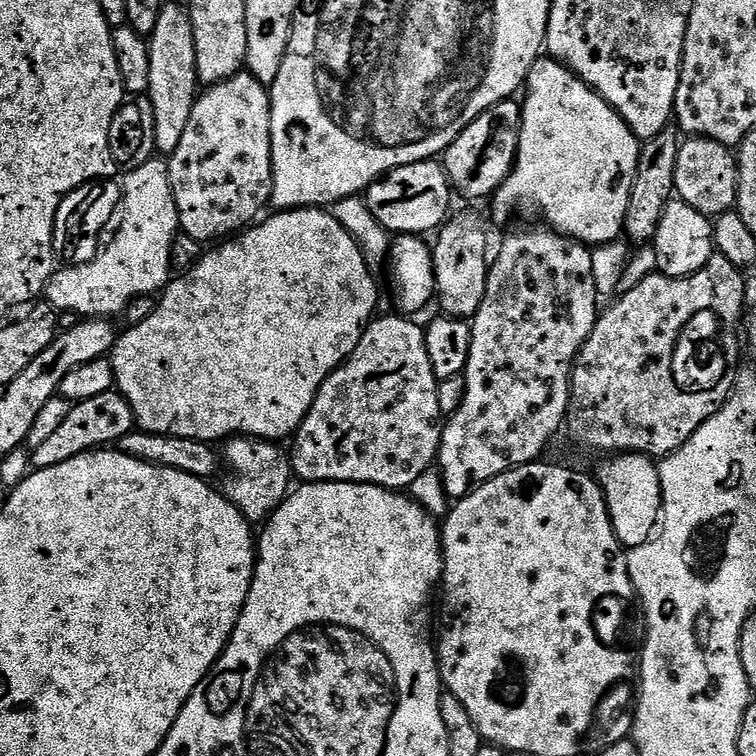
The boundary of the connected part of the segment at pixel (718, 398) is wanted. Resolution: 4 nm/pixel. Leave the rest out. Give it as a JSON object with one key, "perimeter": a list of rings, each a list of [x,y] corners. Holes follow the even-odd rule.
{"perimeter":[[[714,254],[702,270],[698,270],[693,276],[683,276],[677,280],[671,276],[653,274],[644,281],[639,282],[634,290],[625,296],[616,299],[614,304],[608,309],[601,311],[596,318],[596,325],[591,334],[586,338],[586,342],[580,347],[580,353],[576,355],[576,363],[572,365],[572,378],[570,381],[570,399],[568,401],[568,414],[566,417],[566,432],[572,435],[572,440],[576,444],[581,444],[584,448],[589,448],[592,452],[608,452],[604,454],[623,454],[626,452],[641,452],[643,456],[653,458],[663,458],[669,456],[678,446],[682,446],[702,426],[702,422],[709,420],[713,414],[720,409],[729,395],[729,385],[720,384],[724,380],[724,363],[728,360],[728,355],[736,348],[736,323],[741,320],[746,312],[744,303],[744,281],[745,273],[730,262],[730,258]],[[713,316],[718,323],[724,327],[724,337],[721,340],[707,340],[704,331],[707,330],[708,320]]]}

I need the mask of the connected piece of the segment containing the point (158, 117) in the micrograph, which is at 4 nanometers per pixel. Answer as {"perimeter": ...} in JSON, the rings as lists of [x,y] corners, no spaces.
{"perimeter":[[[165,3],[158,14],[157,25],[148,40],[150,54],[150,84],[146,98],[152,104],[155,151],[170,154],[178,150],[186,122],[190,122],[190,110],[198,95],[196,79],[196,55],[192,24],[188,20],[185,5]]]}

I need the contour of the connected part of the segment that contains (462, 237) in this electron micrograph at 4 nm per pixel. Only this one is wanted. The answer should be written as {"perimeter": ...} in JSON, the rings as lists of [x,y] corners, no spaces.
{"perimeter":[[[460,212],[456,217],[453,215],[435,233],[434,238],[436,244],[431,245],[432,279],[438,304],[440,300],[439,311],[453,320],[471,321],[486,294],[490,256],[484,251],[488,248],[488,232],[478,213]]]}

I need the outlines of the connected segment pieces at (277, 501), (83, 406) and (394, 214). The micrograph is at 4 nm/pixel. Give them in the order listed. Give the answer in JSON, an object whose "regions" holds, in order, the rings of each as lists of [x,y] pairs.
{"regions":[[[[237,436],[229,439],[223,448],[224,497],[250,522],[267,521],[268,517],[290,495],[290,489],[293,487],[294,473],[289,453],[285,449],[283,452],[280,449],[283,447],[279,443],[258,440],[251,436]]],[[[113,390],[106,394],[98,394],[98,398],[77,400],[69,407],[66,418],[37,448],[31,449],[33,469],[58,466],[62,462],[70,462],[70,458],[80,456],[84,452],[103,449],[115,445],[133,431],[134,421],[132,411],[119,391]]],[[[433,158],[413,164],[405,162],[386,173],[368,187],[364,201],[375,221],[390,234],[420,236],[424,232],[437,231],[447,221],[452,195],[452,184],[444,172],[443,163]]]]}

